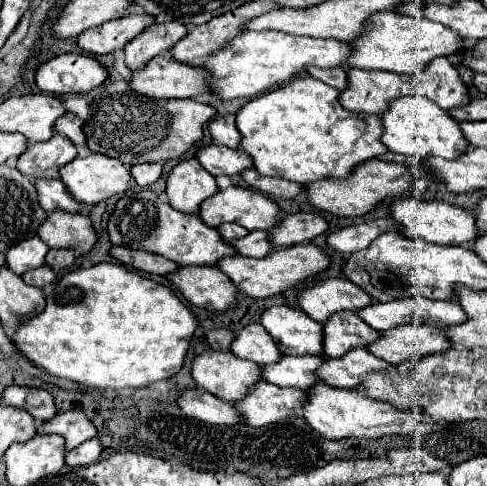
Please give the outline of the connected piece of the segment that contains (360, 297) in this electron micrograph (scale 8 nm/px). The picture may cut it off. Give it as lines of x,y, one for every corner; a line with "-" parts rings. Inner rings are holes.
328,278
298,290
298,306
316,322
324,322
338,310
358,310
372,302
372,298
346,278

